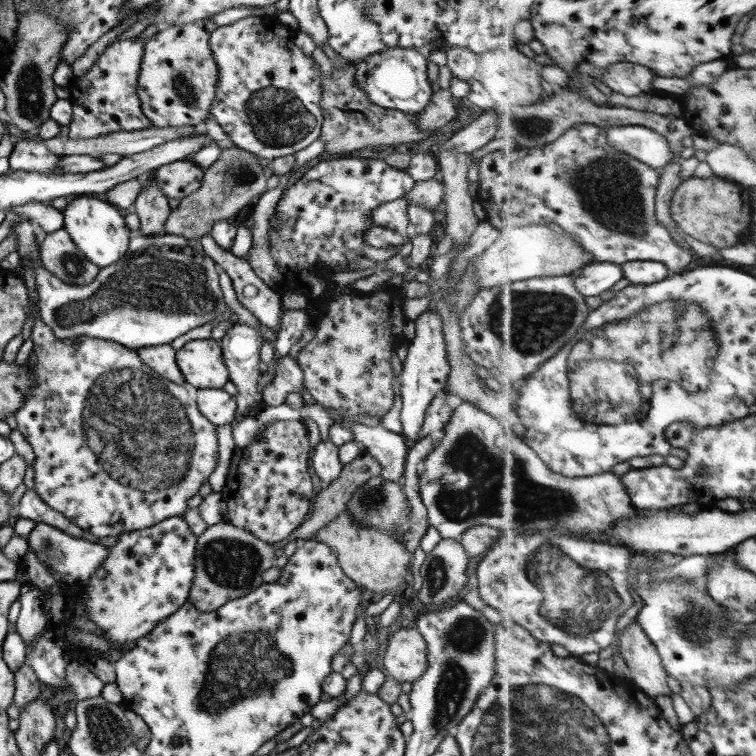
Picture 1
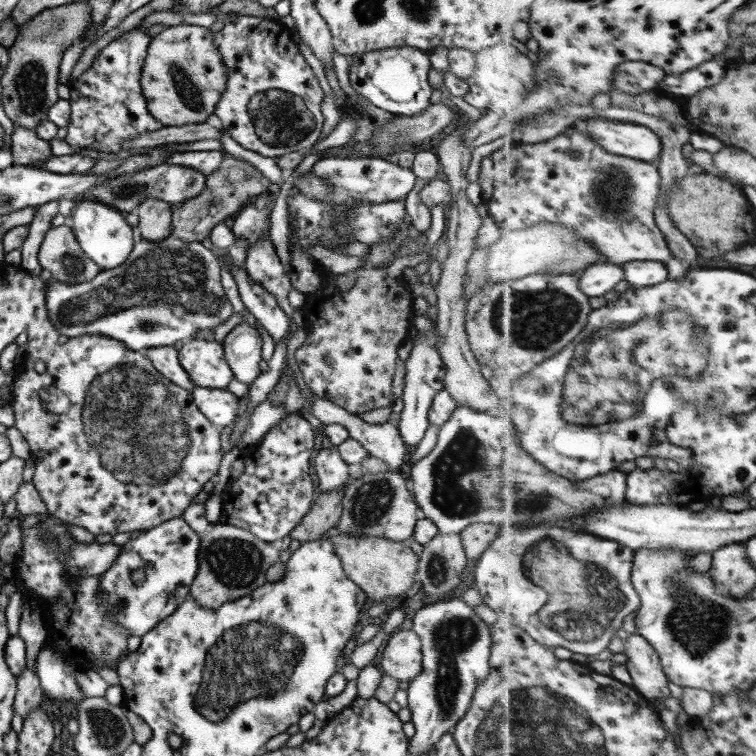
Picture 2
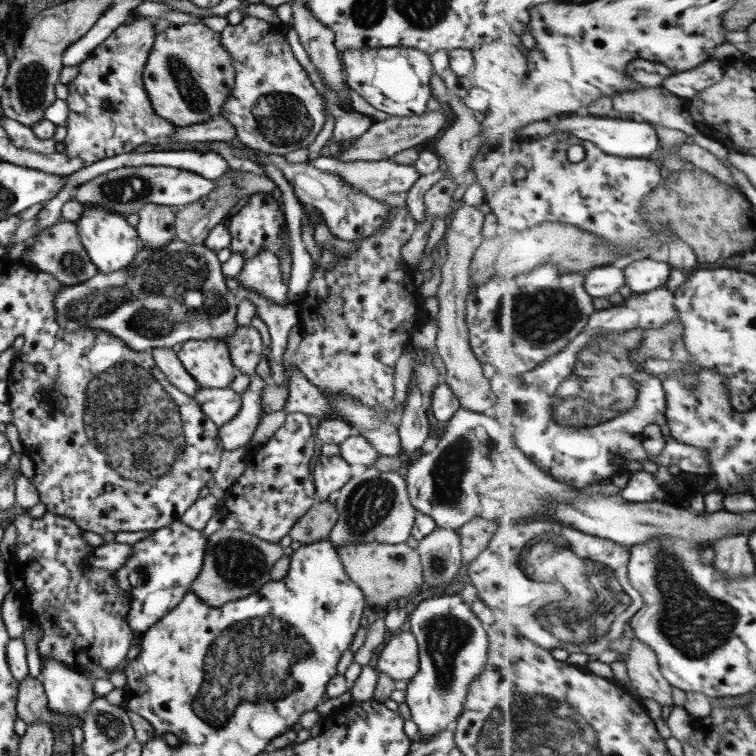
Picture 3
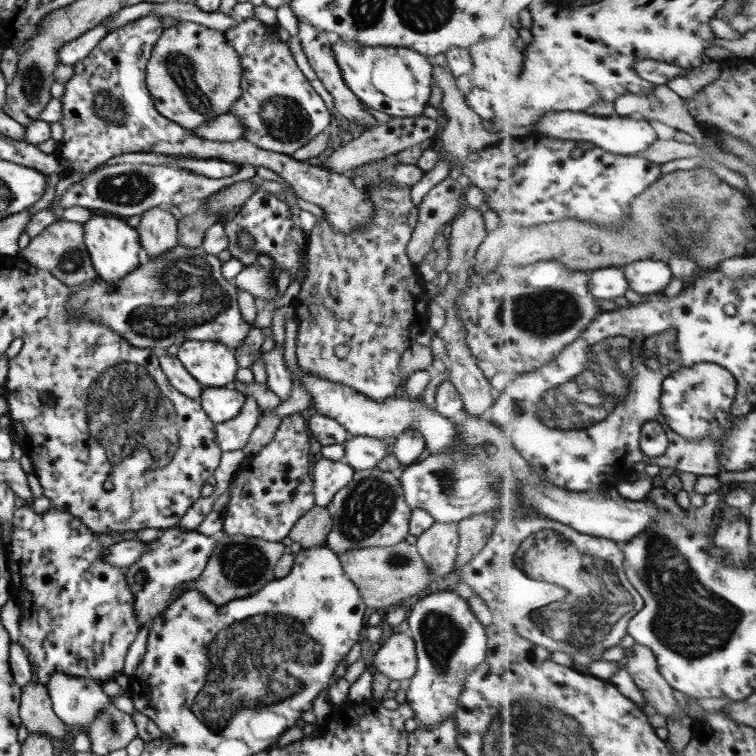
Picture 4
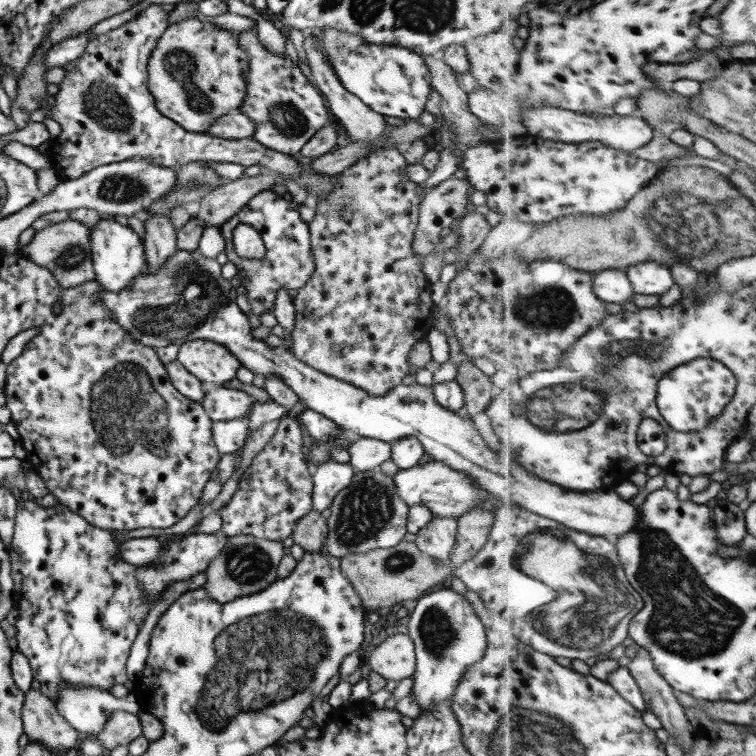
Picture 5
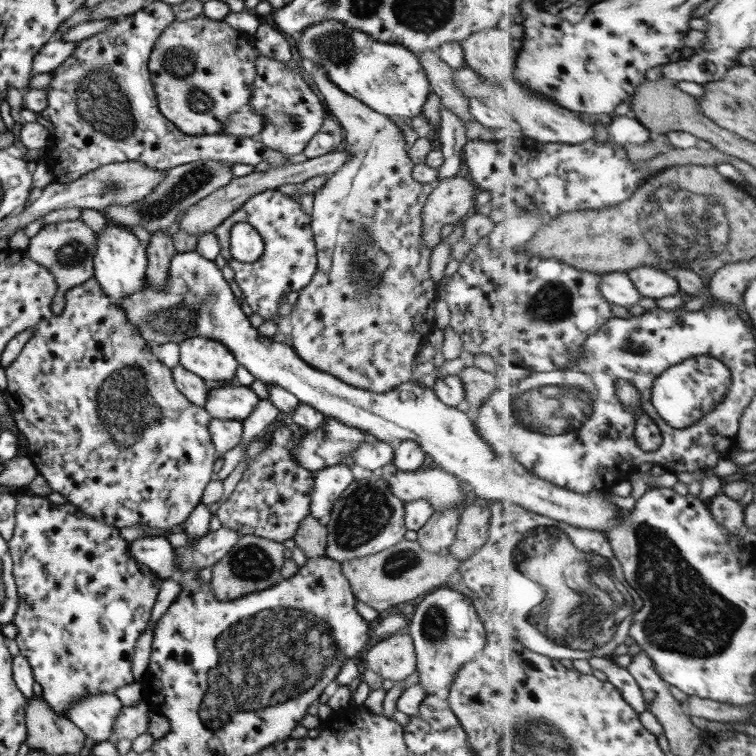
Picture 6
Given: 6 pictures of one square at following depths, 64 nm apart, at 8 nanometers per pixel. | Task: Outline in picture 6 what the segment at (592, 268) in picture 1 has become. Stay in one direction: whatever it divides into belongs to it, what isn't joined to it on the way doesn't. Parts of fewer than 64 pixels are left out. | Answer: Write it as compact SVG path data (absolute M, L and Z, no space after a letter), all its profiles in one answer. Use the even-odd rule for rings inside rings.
M626 272L606 274L603 276L602 289L604 297L611 303L625 306L627 309L642 302L644 295Z

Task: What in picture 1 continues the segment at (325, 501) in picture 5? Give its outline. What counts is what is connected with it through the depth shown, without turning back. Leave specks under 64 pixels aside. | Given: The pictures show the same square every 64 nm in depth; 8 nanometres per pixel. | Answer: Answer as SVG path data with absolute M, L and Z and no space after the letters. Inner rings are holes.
M328 439L320 441L315 447L316 453L312 460L314 472L320 477L323 487L332 484L334 480L338 480L345 466L339 460L339 447Z

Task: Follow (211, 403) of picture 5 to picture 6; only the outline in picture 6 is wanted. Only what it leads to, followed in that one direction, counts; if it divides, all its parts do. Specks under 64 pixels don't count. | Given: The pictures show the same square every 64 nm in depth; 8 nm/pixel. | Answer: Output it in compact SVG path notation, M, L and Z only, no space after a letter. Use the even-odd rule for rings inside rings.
M235 383L210 390L204 408L211 418L243 422L260 402L250 386Z

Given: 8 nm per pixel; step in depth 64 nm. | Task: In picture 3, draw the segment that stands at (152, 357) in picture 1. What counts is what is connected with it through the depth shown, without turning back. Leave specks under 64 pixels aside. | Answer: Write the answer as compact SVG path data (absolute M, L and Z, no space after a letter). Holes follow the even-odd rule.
M171 348L152 349L152 356L156 365L166 375L166 378L176 386L177 390L183 391L184 394L194 397L200 385L196 379L184 368L177 353Z

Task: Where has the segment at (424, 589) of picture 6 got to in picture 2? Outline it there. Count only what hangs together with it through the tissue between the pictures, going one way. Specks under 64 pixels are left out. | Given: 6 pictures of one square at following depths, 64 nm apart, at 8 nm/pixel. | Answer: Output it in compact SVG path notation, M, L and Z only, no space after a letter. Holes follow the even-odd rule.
M337 526L324 534L324 539L332 542L335 553L342 561L342 568L366 593L370 600L384 601L389 596L404 595L417 581L419 559L409 544L377 537L348 537L342 535Z

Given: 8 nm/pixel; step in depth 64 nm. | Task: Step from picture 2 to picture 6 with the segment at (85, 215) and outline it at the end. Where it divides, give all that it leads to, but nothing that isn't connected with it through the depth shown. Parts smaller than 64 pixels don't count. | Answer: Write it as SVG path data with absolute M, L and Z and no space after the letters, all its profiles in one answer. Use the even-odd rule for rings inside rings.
M107 223L104 230L97 234L96 254L93 258L94 278L114 303L142 290L147 282L147 266L146 246L130 229Z

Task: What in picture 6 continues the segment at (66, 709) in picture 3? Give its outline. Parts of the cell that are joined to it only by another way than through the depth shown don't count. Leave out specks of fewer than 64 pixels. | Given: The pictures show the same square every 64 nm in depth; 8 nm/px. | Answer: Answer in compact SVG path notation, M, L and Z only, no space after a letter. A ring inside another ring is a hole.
M90 694L76 700L64 713L85 735L95 742L104 742L112 736L116 718L124 707L115 694Z

